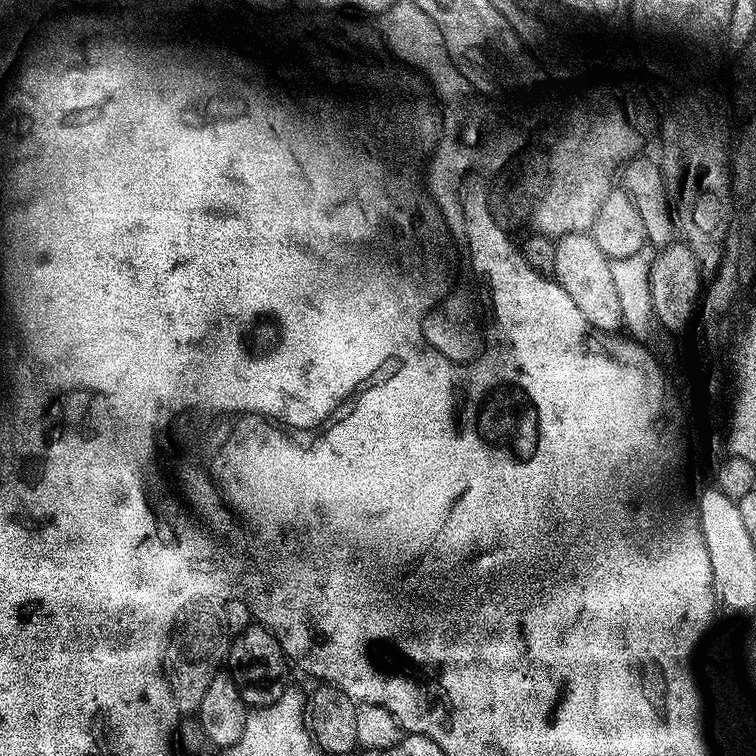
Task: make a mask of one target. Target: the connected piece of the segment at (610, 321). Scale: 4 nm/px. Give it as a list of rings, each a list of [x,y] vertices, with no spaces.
[[[575,232],[573,236],[562,236],[555,241],[554,270],[552,276],[557,284],[570,294],[574,306],[578,306],[582,318],[586,318],[589,328],[597,332],[616,334],[624,328],[622,306],[618,303],[618,290],[614,290],[614,280],[610,274],[609,259],[598,250],[591,235]]]

